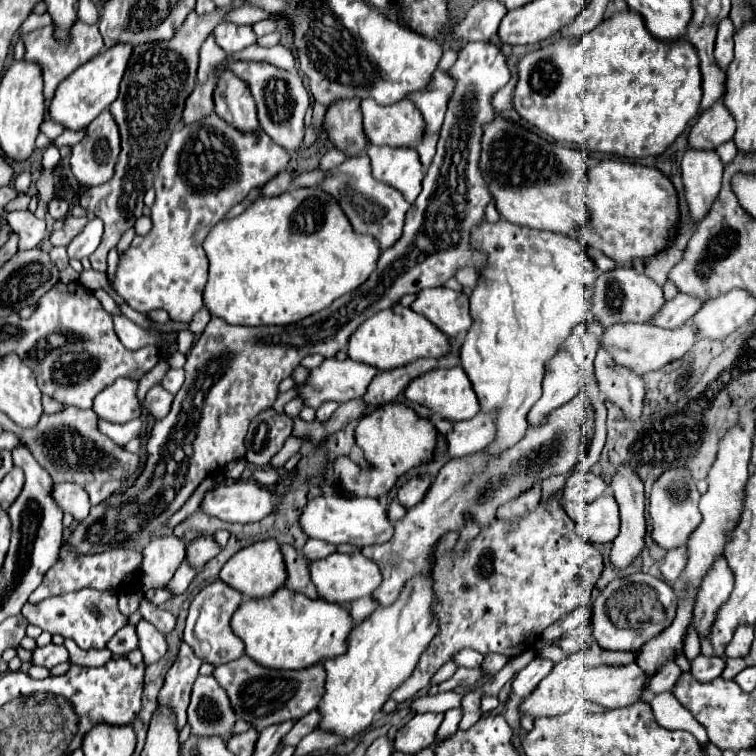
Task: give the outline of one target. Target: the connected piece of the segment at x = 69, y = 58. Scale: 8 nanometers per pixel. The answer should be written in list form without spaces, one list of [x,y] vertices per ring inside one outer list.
[[[76,22],[74,30],[72,30],[72,42],[70,46],[58,46],[58,42],[54,42],[54,28],[52,26],[44,26],[44,28],[38,28],[30,34],[24,36],[24,44],[26,44],[26,60],[38,60],[40,66],[42,66],[42,74],[44,74],[44,92],[46,94],[52,94],[56,90],[56,86],[70,74],[74,72],[78,66],[82,66],[84,62],[88,62],[90,58],[94,58],[104,42],[102,42],[102,36],[98,32],[98,26],[88,26],[84,22]]]

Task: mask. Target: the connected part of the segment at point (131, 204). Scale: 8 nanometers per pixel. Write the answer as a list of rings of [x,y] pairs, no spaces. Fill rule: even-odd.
[[[216,8],[206,16],[198,16],[196,12],[192,12],[176,30],[172,40],[146,42],[134,46],[132,56],[128,60],[128,68],[120,84],[120,94],[114,100],[114,106],[110,106],[110,112],[120,128],[120,138],[122,138],[122,152],[114,166],[114,176],[106,184],[86,188],[86,192],[80,196],[82,208],[102,218],[106,226],[100,246],[90,256],[94,270],[106,272],[108,250],[114,248],[120,236],[128,228],[132,228],[138,216],[142,216],[142,208],[144,208],[142,198],[146,190],[152,188],[152,178],[154,178],[152,172],[158,170],[158,160],[162,156],[162,150],[172,130],[180,126],[186,94],[190,94],[190,90],[194,90],[196,86],[200,44],[208,38],[214,26],[224,20],[224,14],[228,10],[230,8]]]

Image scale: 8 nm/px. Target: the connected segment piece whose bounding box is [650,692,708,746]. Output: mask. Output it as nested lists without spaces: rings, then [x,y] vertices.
[[[662,692],[656,694],[650,702],[652,710],[654,710],[654,718],[656,722],[666,728],[666,730],[686,730],[690,734],[694,734],[698,738],[698,742],[704,746],[704,742],[708,740],[704,726],[674,698],[672,692]]]

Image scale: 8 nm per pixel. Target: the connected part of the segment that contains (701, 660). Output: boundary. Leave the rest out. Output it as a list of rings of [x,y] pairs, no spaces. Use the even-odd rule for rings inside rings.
[[[696,656],[692,662],[690,674],[698,680],[698,682],[710,682],[712,678],[718,678],[722,674],[722,666],[724,666],[724,658],[710,658],[710,656]]]

